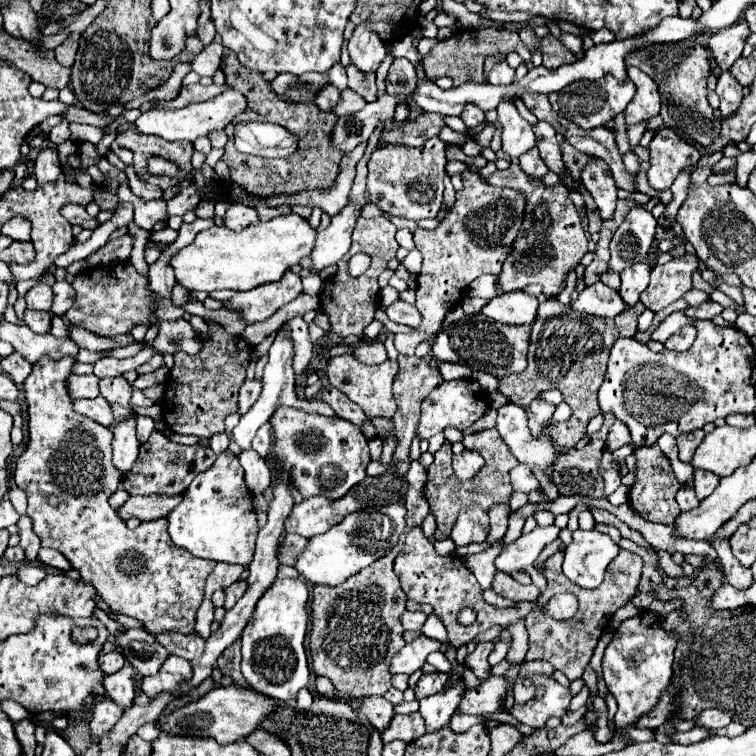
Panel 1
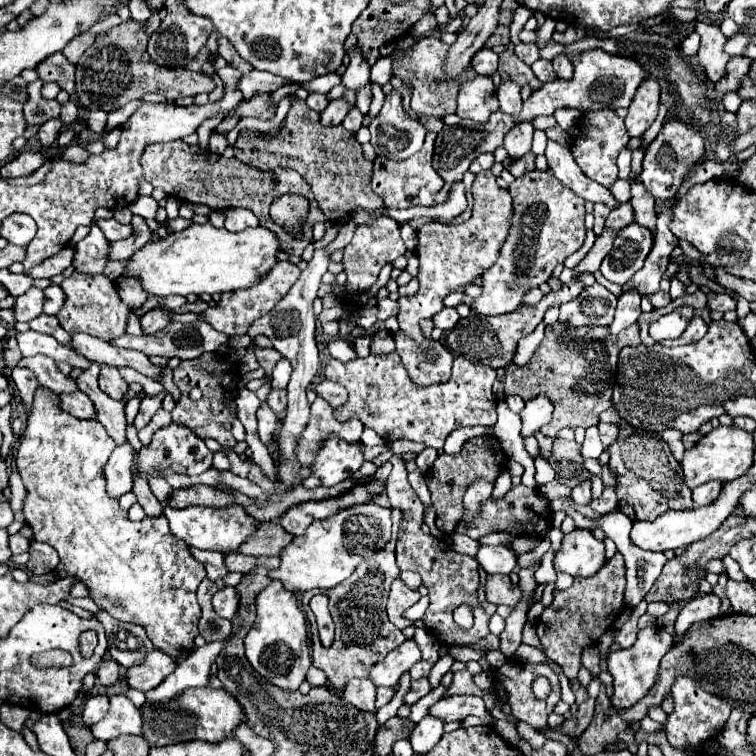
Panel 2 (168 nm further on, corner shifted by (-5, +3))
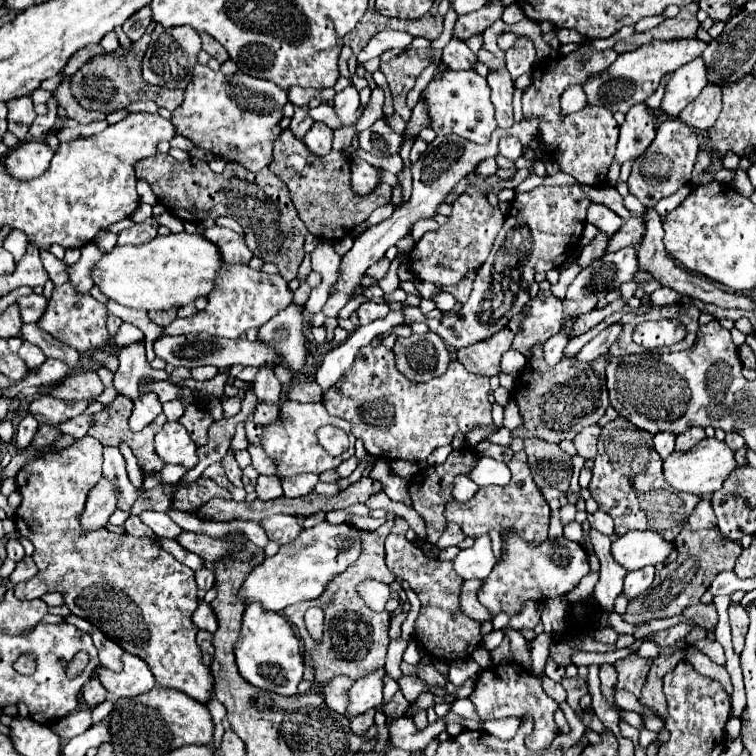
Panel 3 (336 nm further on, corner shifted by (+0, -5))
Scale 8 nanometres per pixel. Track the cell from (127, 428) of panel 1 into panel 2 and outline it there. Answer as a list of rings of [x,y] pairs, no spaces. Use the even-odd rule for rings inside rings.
[[[129,441],[123,445],[117,445],[105,465],[105,479],[107,479],[107,491],[113,497],[121,497],[123,493],[131,491],[133,485],[133,475],[131,475],[131,465],[135,459],[135,449],[131,447]]]

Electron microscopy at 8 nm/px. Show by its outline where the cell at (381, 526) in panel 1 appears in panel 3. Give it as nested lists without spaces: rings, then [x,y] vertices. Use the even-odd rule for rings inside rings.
[[[322,521],[312,529],[304,529],[292,543],[282,545],[274,557],[266,557],[258,567],[254,567],[242,583],[238,597],[246,605],[260,603],[264,611],[282,613],[288,605],[320,597],[326,583],[358,559],[360,549],[358,529],[346,523],[330,525]]]

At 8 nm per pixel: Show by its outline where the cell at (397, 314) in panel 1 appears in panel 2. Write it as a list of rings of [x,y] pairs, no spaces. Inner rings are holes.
[[[383,299],[383,301],[377,301],[377,307],[379,307],[379,321],[385,321],[389,317],[397,317],[399,315],[399,303],[393,301],[393,299]]]

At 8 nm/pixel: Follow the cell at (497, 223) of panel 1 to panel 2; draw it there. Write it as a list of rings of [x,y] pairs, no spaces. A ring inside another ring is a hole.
[[[487,169],[475,175],[473,187],[471,187],[475,205],[473,215],[461,225],[423,225],[417,245],[417,257],[421,261],[419,265],[419,291],[409,297],[399,297],[399,329],[407,333],[413,341],[425,341],[425,335],[421,331],[421,321],[431,319],[435,313],[443,309],[445,295],[457,291],[459,287],[465,287],[475,277],[483,275],[499,257],[499,247],[503,247],[503,241],[507,239],[507,229],[511,227],[511,195],[507,189],[501,189],[495,183],[495,175]]]

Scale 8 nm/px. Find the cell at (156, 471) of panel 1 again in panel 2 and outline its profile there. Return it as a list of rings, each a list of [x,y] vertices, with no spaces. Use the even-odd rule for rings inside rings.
[[[171,423],[169,427],[155,431],[151,443],[147,447],[141,447],[137,455],[137,469],[139,469],[137,477],[143,477],[143,479],[147,479],[149,475],[161,477],[157,473],[159,469],[171,469],[181,475],[201,475],[203,471],[211,469],[211,463],[213,463],[213,451],[207,449],[205,441],[199,439],[195,433],[191,433],[191,429]]]

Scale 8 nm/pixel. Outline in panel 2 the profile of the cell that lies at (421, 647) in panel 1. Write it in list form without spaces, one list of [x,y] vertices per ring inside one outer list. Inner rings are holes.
[[[407,639],[403,645],[393,649],[385,661],[371,669],[371,681],[375,687],[393,687],[397,685],[399,677],[407,673],[417,661],[421,661],[421,649],[413,639]]]

